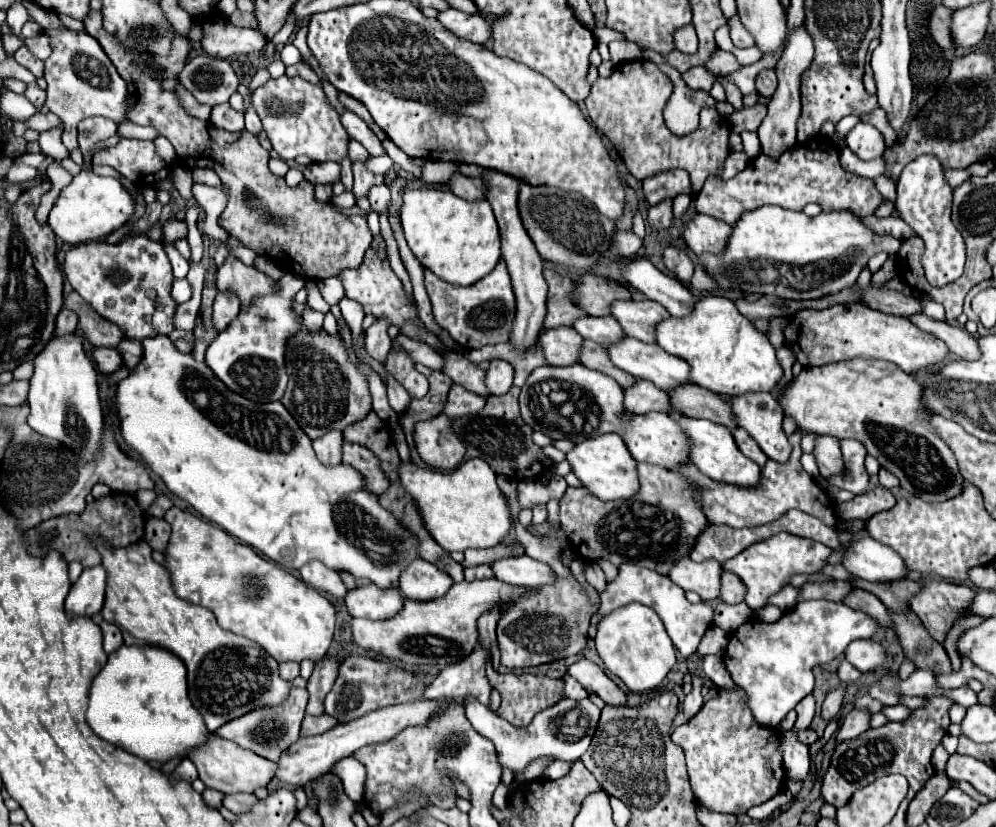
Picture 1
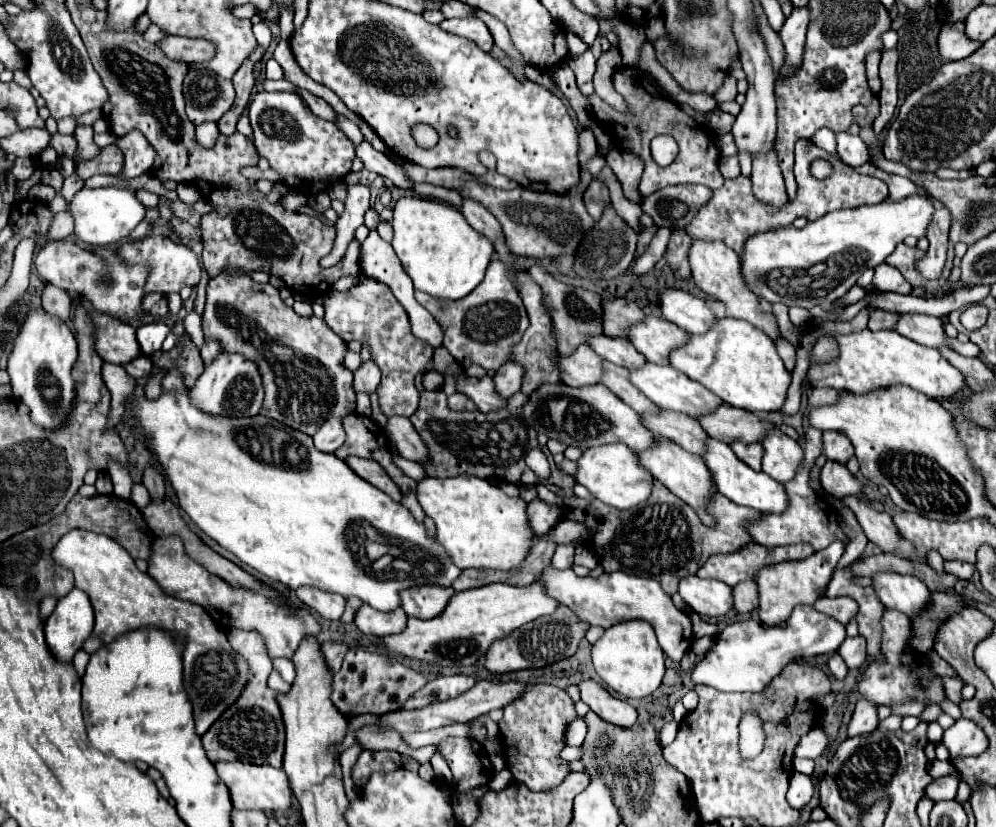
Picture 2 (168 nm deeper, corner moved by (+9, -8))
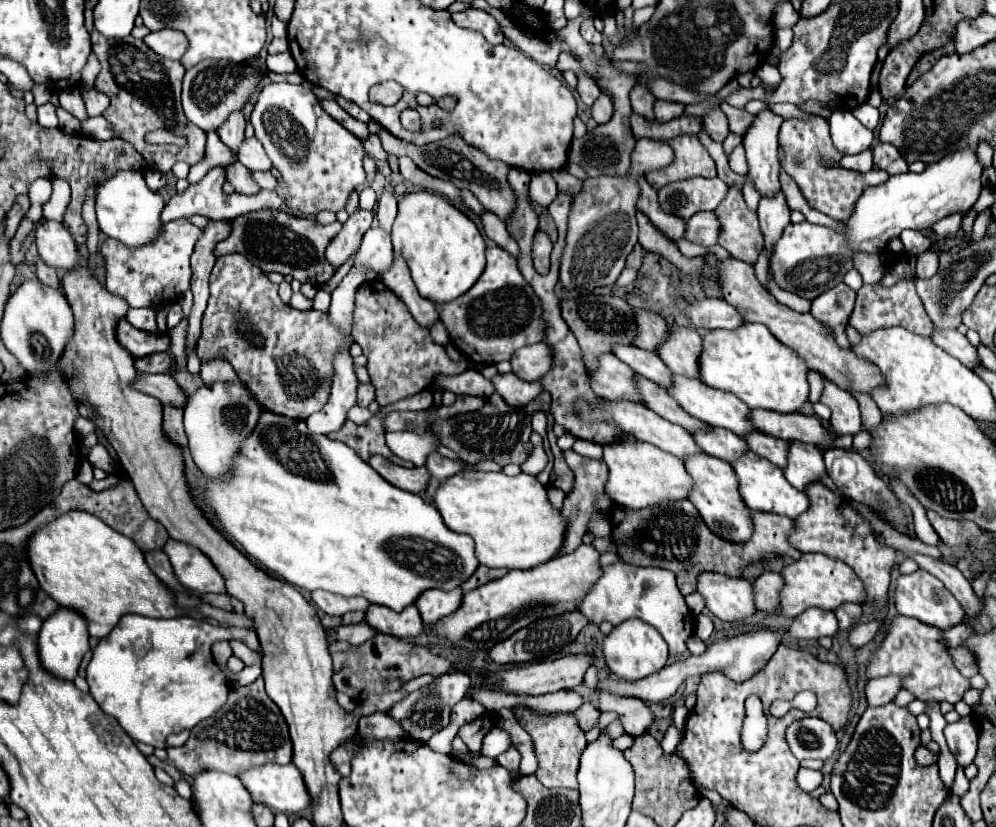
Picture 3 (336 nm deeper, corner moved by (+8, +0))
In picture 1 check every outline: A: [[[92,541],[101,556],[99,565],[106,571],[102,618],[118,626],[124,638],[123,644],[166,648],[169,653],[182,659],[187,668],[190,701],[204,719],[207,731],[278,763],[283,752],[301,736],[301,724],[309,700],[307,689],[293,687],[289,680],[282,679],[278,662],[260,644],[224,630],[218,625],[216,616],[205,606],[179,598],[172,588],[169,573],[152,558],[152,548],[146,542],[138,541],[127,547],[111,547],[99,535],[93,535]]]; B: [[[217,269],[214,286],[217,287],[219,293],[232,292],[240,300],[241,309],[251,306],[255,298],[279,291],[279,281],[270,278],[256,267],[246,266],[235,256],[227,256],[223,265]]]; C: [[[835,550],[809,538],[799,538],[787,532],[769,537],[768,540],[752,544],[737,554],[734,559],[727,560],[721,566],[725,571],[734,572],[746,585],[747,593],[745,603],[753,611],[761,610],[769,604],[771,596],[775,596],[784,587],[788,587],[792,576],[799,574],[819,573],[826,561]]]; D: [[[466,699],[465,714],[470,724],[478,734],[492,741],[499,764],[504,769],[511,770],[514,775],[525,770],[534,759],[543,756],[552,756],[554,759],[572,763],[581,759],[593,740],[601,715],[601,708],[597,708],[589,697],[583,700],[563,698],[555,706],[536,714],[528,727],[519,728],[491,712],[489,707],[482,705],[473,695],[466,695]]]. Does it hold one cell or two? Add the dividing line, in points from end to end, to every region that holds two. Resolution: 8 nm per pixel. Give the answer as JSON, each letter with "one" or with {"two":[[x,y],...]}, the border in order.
{"A":{"two":[[293,687],[280,703],[247,711],[237,718],[230,719],[224,723],[215,733]]},"B":"one","C":"one","D":"one"}

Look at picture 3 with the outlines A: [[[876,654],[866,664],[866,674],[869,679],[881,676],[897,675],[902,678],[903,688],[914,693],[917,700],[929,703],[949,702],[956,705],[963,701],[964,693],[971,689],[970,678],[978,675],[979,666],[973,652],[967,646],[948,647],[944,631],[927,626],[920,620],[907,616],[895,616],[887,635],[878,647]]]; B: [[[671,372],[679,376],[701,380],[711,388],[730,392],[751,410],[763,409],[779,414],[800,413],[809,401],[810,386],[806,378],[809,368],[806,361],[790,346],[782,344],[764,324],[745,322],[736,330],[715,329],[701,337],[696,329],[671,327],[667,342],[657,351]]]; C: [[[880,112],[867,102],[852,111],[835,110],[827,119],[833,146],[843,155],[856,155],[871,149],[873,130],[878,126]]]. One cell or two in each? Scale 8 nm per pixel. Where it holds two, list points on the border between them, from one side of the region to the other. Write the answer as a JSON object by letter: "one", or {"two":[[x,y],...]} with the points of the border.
{"A":{"two":[[951,649],[949,653],[955,667],[968,679]]},"B":{"two":[[703,337],[699,356],[701,379]]},"C":{"two":[[851,111],[861,123],[872,130]]}}

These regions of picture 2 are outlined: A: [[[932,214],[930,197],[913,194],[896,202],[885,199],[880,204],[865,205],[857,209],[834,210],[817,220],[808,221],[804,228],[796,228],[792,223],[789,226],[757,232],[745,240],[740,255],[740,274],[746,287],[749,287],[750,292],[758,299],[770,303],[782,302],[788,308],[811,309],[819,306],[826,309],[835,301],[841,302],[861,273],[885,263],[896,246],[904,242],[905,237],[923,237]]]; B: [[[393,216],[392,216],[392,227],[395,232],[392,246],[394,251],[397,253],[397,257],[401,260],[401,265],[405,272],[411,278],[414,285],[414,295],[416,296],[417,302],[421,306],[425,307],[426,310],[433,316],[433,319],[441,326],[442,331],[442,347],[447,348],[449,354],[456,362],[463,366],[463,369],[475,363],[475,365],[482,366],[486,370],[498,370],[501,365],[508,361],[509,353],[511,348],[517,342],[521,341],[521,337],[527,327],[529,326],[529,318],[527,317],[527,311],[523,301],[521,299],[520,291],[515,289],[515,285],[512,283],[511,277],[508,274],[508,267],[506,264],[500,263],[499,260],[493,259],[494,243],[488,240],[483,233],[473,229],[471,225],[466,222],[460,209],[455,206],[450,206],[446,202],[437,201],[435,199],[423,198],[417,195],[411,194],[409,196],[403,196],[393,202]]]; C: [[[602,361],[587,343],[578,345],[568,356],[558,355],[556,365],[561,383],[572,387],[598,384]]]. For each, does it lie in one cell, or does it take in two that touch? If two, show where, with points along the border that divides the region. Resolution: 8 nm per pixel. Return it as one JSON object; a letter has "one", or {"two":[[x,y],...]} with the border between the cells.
{"A":"one","B":{"two":[[492,258],[479,283],[459,299],[445,299],[418,288],[414,289]]},"C":"one"}

